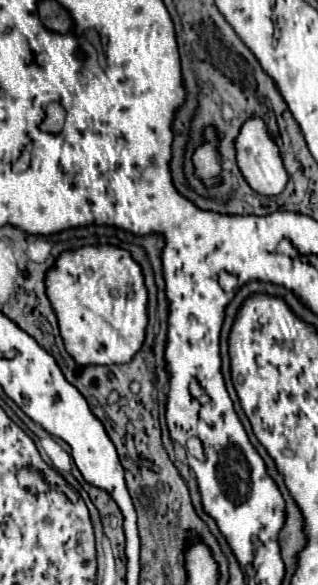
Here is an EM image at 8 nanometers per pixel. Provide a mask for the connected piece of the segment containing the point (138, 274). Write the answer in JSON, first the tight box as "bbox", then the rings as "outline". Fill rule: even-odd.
{"bbox":[46,243,148,367],"outline":[[[96,243],[60,253],[54,261],[54,267],[46,271],[46,295],[58,317],[58,327],[66,351],[80,367],[130,363],[130,359],[134,359],[134,355],[140,351],[148,325],[148,291],[144,285],[142,267],[132,259],[126,249],[110,243]],[[130,287],[134,291],[132,299],[128,299]]]}

